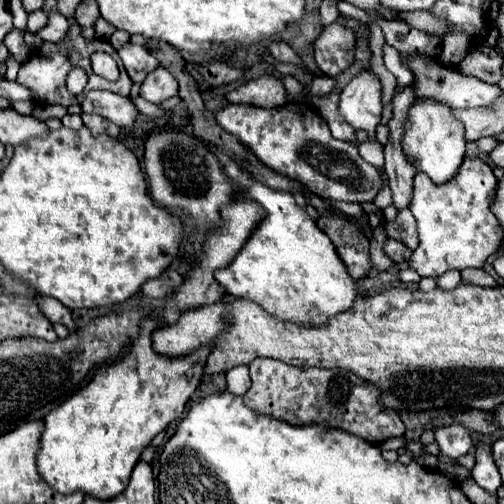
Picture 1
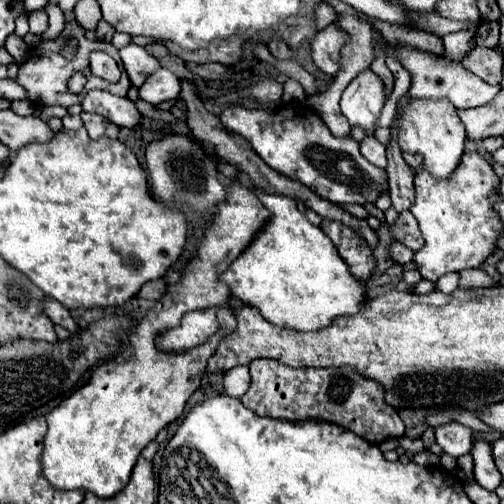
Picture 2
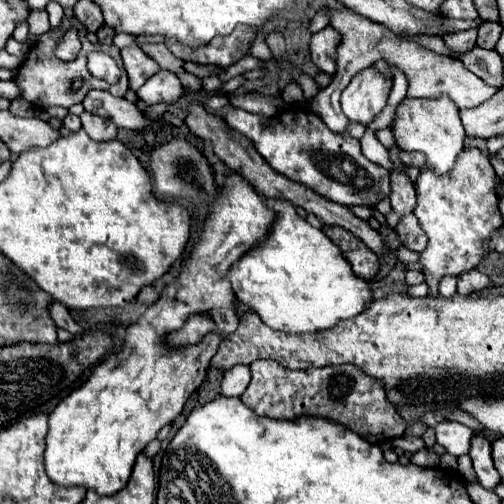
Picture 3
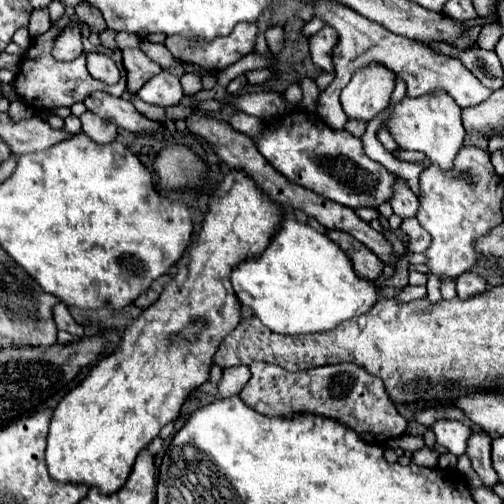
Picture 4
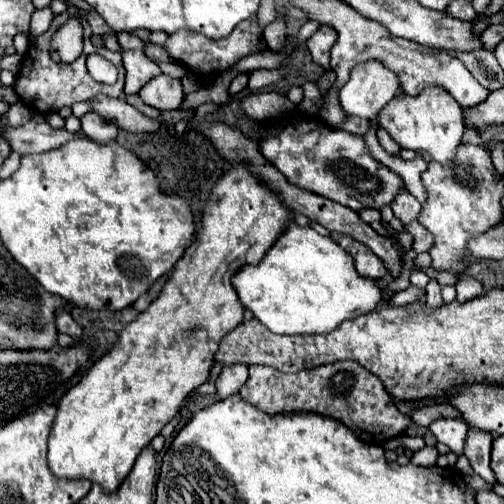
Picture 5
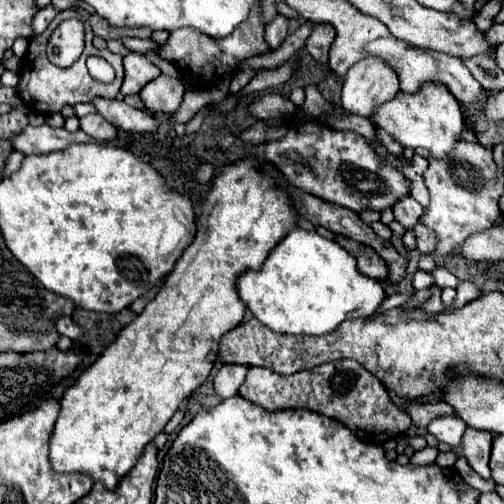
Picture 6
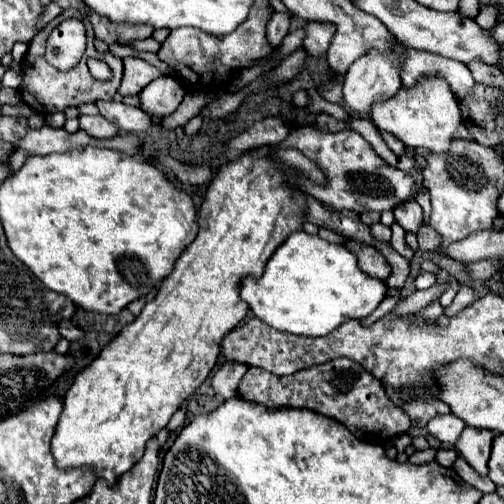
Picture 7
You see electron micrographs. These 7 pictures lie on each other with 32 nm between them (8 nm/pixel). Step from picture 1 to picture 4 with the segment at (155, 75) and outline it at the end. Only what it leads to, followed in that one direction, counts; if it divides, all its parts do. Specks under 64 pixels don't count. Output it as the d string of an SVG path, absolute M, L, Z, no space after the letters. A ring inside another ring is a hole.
M162 70L158 76L152 76L140 90L138 96L148 104L160 104L160 106L172 106L182 100L182 86L180 80Z

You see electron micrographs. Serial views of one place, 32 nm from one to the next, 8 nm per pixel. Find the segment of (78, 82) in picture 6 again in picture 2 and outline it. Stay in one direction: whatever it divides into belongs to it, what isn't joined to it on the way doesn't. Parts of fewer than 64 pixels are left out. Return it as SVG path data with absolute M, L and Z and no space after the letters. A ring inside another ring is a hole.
M70 16L68 18L68 24L66 24L66 36L70 36L70 38L74 38L74 40L78 40L78 50L76 50L76 54L74 54L74 58L72 60L66 60L62 54L60 54L60 50L66 46L66 36L62 38L60 36L60 40L44 40L36 50L34 50L34 56L30 56L24 64L20 64L20 72L18 72L18 84L20 86L24 86L26 88L26 92L28 92L28 100L30 102L38 102L38 100L42 100L42 104L46 104L46 106L52 106L52 104L62 104L62 106L72 106L72 104L78 104L80 100L82 100L82 96L88 92L88 90L92 90L92 88L100 88L100 90L108 90L108 92L112 92L112 94L116 94L116 96L126 96L128 94L128 88L132 86L130 82L128 82L128 74L122 70L122 78L116 82L116 84L112 84L112 82L106 82L106 80L102 80L102 78L98 78L98 76L94 76L92 72L90 72L90 66L88 66L88 56L90 56L90 52L94 52L94 50L104 50L104 52L110 52L110 56L118 62L118 66L122 68L122 64L120 64L120 56L118 56L118 50L112 46L112 44L108 44L108 42L90 42L90 40L86 40L86 36L84 36L84 28ZM74 72L84 72L86 74L86 78L88 78L88 84L86 84L86 88L84 88L84 92L82 94L70 94L68 92L68 78L74 74Z

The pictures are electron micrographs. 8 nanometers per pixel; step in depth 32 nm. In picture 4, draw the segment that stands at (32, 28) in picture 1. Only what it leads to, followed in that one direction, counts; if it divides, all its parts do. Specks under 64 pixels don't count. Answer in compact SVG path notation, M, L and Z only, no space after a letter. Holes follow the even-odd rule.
M34 10L32 16L30 16L30 24L28 24L28 30L32 36L40 36L44 32L50 30L50 16L48 16L48 10Z

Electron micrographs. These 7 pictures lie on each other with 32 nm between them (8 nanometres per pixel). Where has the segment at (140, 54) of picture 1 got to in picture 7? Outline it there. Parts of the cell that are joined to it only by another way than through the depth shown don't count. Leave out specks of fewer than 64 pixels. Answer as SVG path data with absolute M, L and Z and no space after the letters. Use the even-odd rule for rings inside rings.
M128 56L128 58L124 58L124 78L122 78L118 92L122 96L138 94L146 84L150 84L158 76L160 76L158 68L154 68L152 64L148 64L146 60L142 60L138 56Z

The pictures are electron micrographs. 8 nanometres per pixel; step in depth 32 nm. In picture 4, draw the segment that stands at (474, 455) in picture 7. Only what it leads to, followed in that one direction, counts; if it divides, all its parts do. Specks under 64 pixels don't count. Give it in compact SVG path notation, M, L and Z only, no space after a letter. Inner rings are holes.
M482 430L472 432L472 440L468 440L468 456L472 460L472 468L476 470L476 474L480 476L480 480L484 482L486 488L492 488L498 482L498 474L492 468L492 460L490 460L490 436Z

